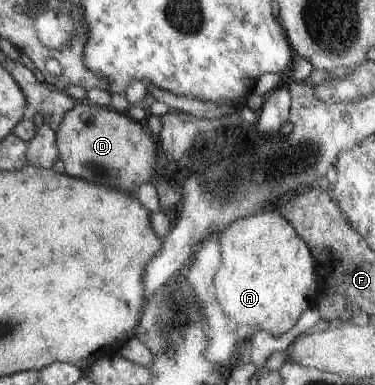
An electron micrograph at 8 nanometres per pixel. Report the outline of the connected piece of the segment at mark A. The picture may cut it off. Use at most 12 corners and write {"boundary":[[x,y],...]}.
{"boundary":[[278,210],[219,232],[212,291],[241,330],[290,330],[321,290]]}

